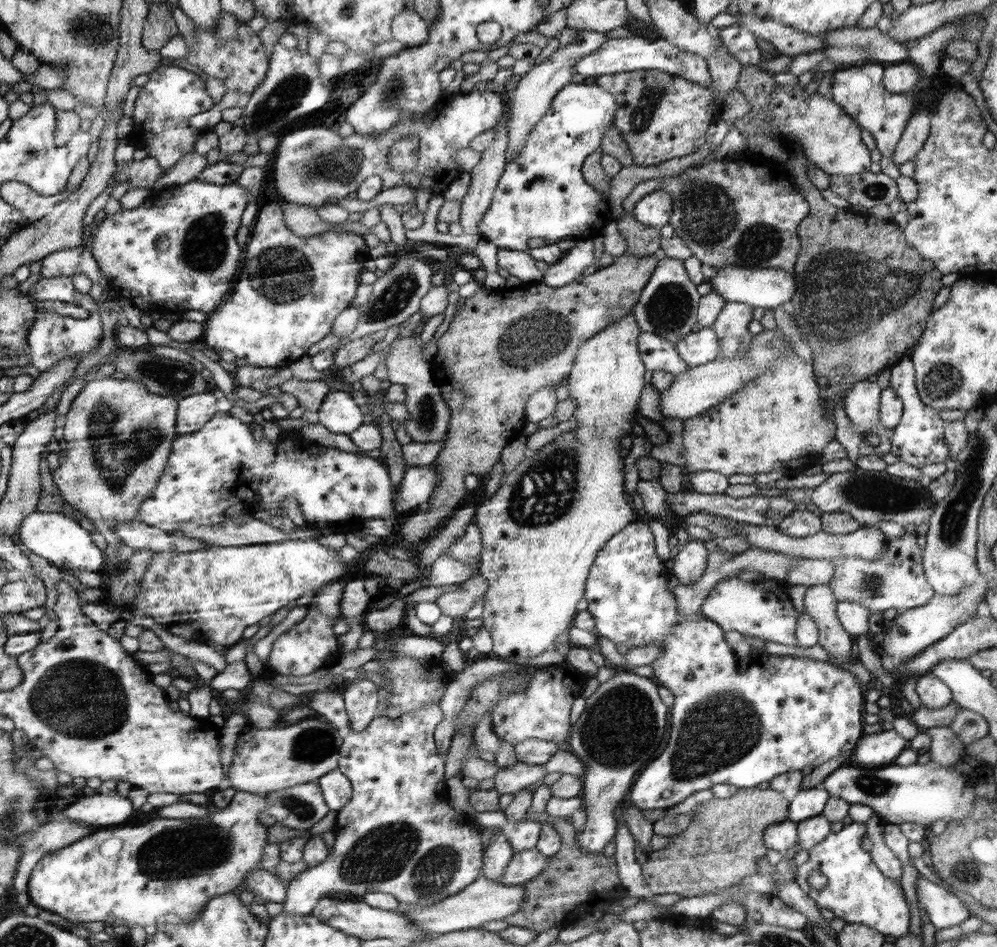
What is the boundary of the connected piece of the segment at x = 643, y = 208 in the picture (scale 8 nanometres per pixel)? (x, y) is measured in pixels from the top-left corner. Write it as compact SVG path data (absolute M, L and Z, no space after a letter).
M662 190L652 192L638 201L631 211L636 220L644 223L644 226L652 226L652 228L660 230L670 223L671 216L674 215L672 196Z

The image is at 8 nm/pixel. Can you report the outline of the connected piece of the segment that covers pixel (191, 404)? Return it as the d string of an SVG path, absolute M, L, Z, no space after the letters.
M207 391L182 398L178 408L178 433L200 430L217 413L216 400L214 393Z

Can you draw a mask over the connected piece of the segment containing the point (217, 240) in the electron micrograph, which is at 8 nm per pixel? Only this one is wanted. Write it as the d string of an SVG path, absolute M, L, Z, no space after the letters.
M195 179L170 191L152 193L148 202L138 208L122 209L113 216L106 216L100 225L92 224L88 229L92 231L92 240L87 247L109 280L110 288L130 298L140 310L158 312L162 316L195 310L208 316L223 303L232 288L230 280L234 280L238 272L242 246L235 235L246 204L248 190L238 183L220 186Z

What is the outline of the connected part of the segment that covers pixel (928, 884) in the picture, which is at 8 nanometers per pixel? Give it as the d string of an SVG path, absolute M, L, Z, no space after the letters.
M918 873L915 889L917 900L920 901L931 924L937 930L956 926L972 914L970 909L954 893L928 880L921 873Z

